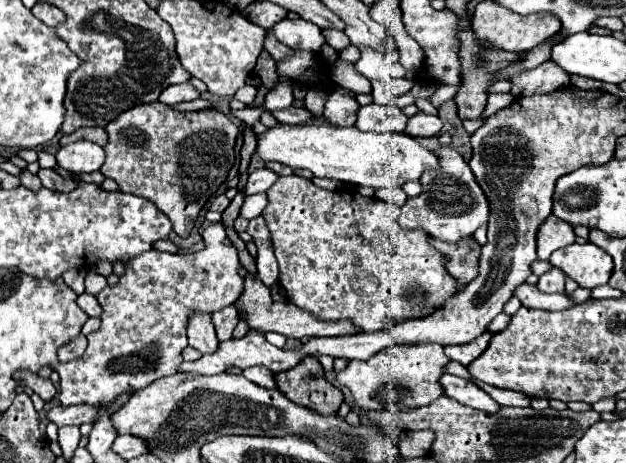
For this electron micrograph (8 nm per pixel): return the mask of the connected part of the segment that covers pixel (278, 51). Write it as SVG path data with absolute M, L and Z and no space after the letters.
M267 33L267 39L265 39L265 49L273 55L275 61L283 61L285 57L289 57L293 51L289 47L285 47L283 43L279 43L271 33Z

